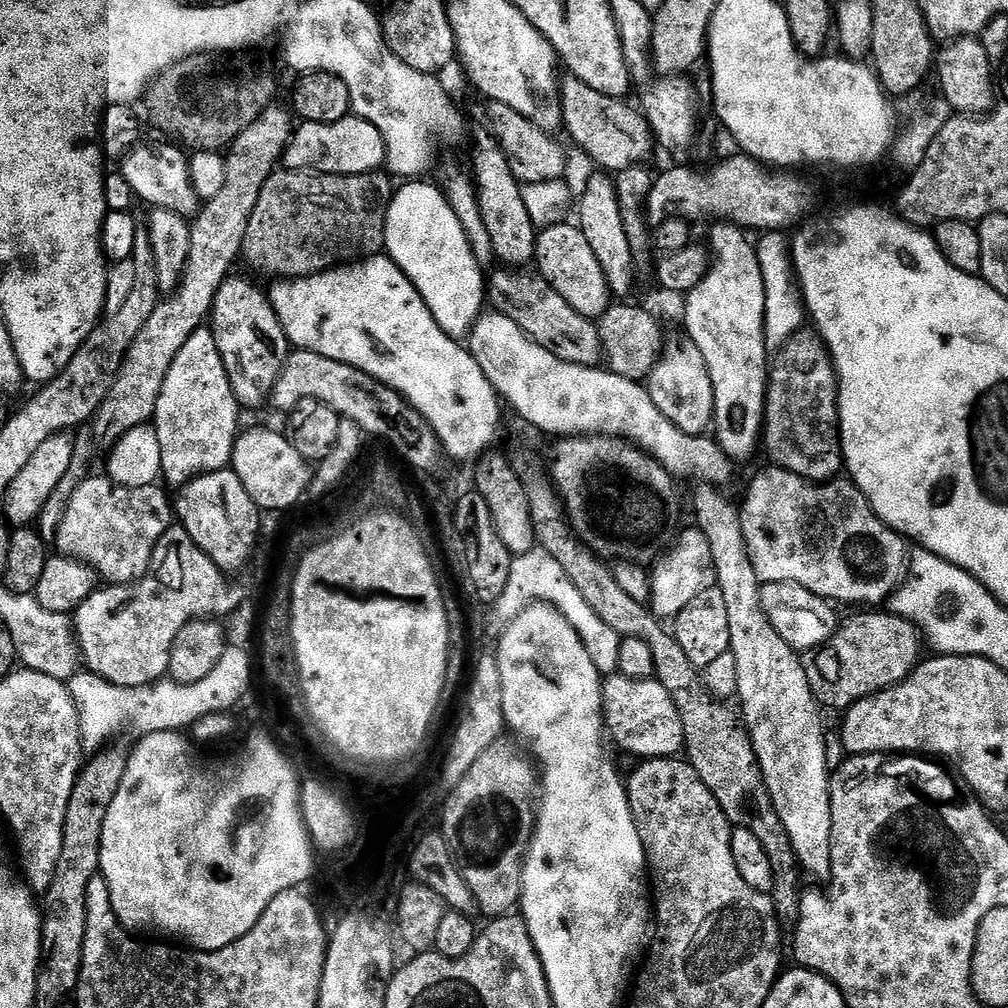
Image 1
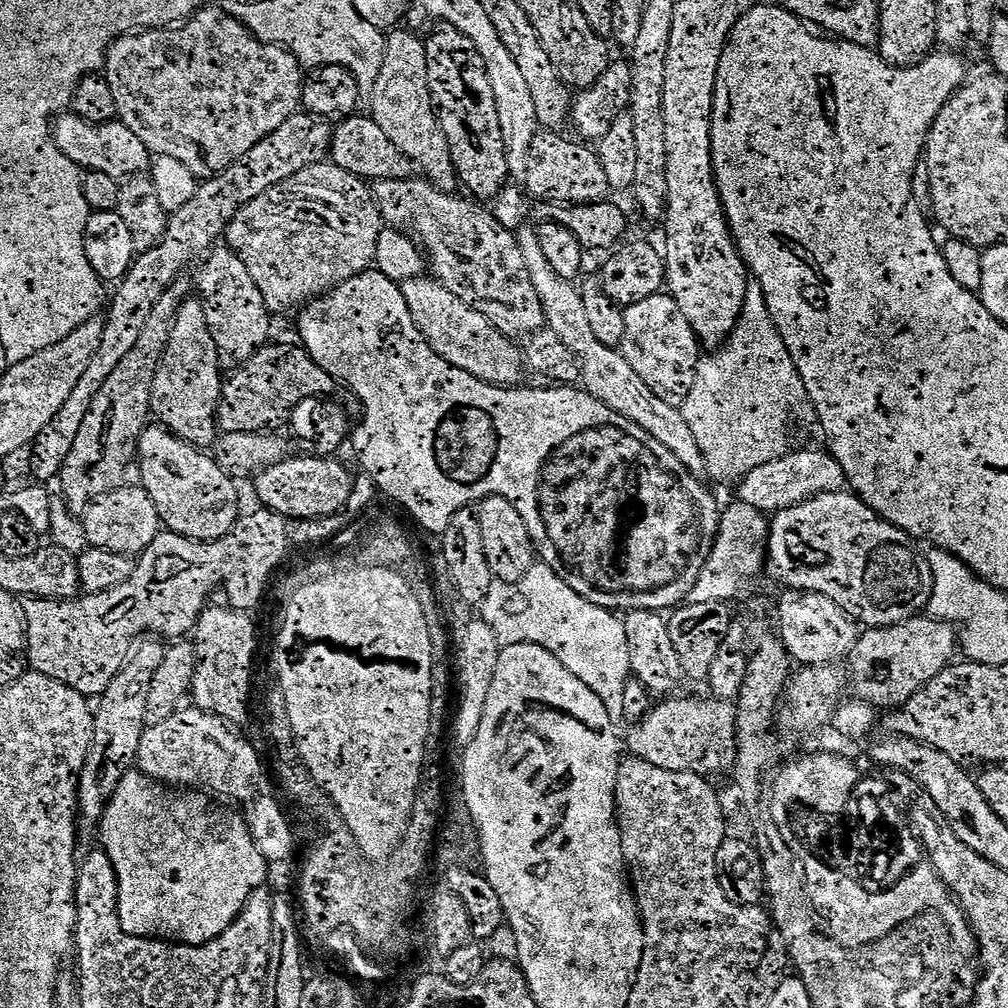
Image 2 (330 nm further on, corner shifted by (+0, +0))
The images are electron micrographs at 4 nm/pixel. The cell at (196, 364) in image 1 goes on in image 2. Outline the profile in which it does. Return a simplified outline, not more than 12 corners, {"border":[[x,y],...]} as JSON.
{"border":[[178,310],[152,416],[208,450],[218,439],[220,355],[206,310]]}

